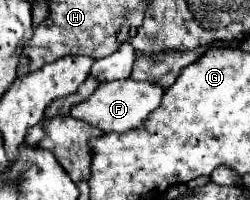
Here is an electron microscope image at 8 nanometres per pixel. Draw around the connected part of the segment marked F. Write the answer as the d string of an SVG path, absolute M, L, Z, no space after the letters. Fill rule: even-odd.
M131 78L127 80L115 80L109 84L99 84L97 90L83 102L75 104L69 112L69 116L83 120L91 126L97 126L101 132L129 132L149 118L149 114L161 104L163 90L151 82L135 82Z

